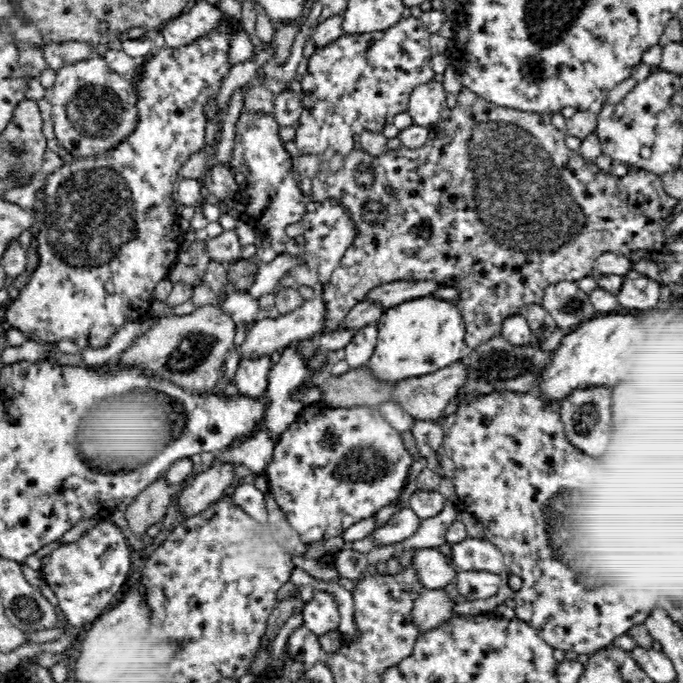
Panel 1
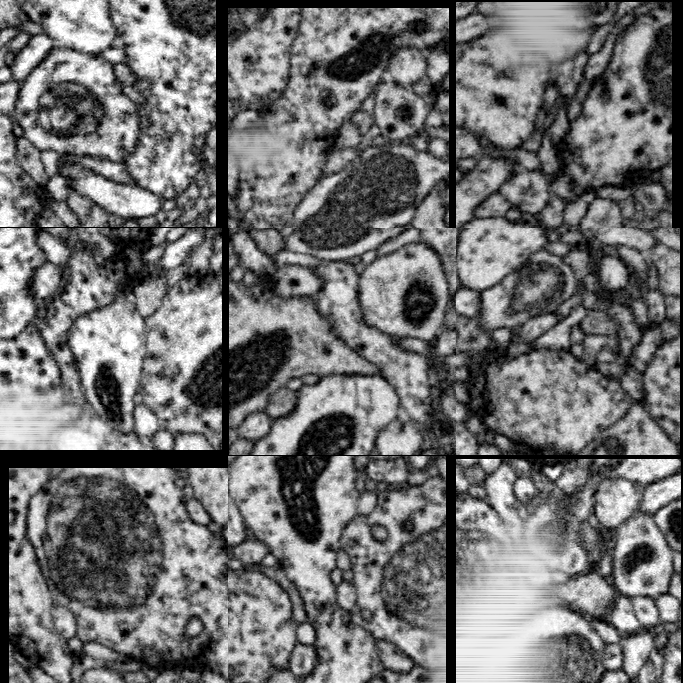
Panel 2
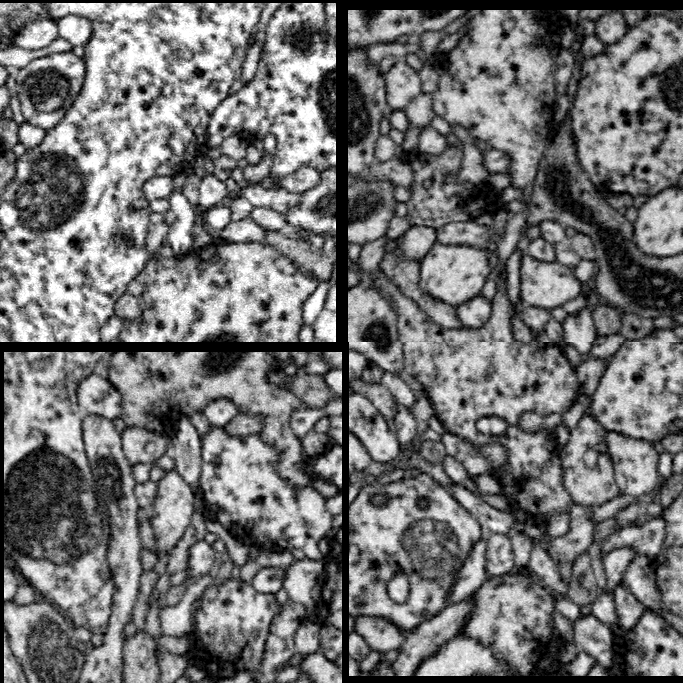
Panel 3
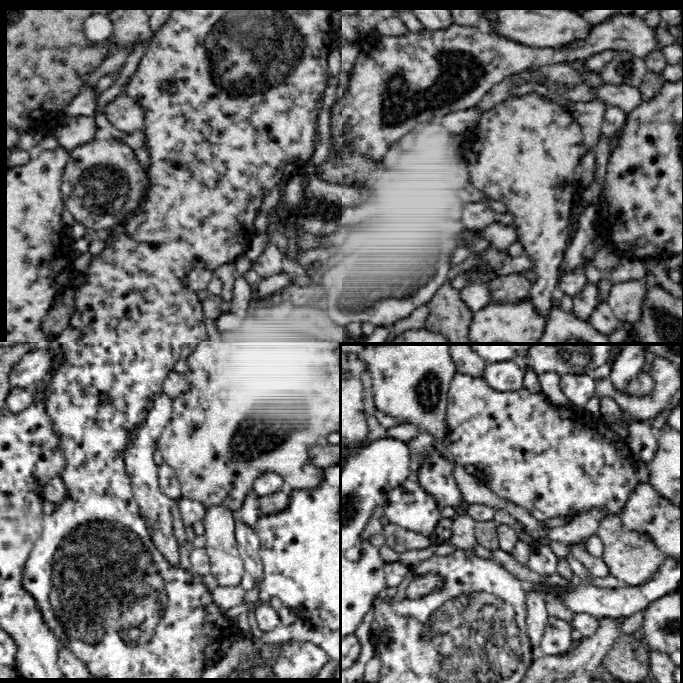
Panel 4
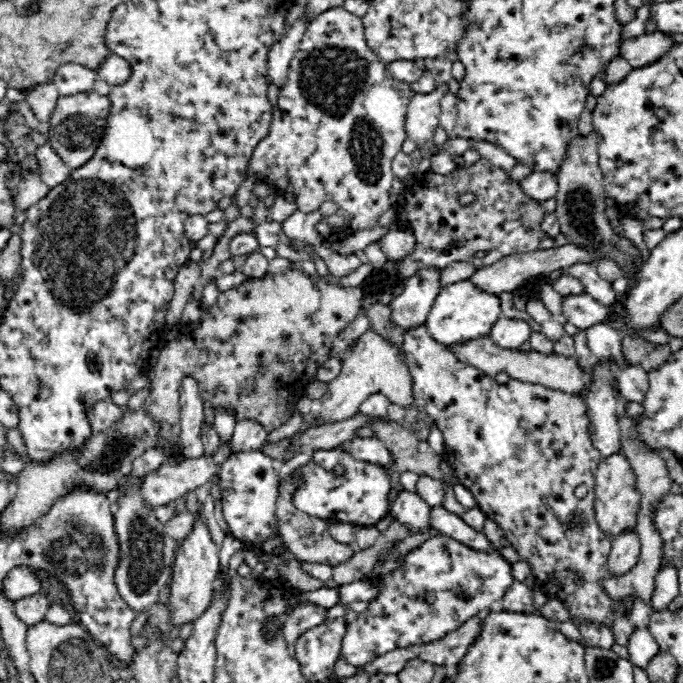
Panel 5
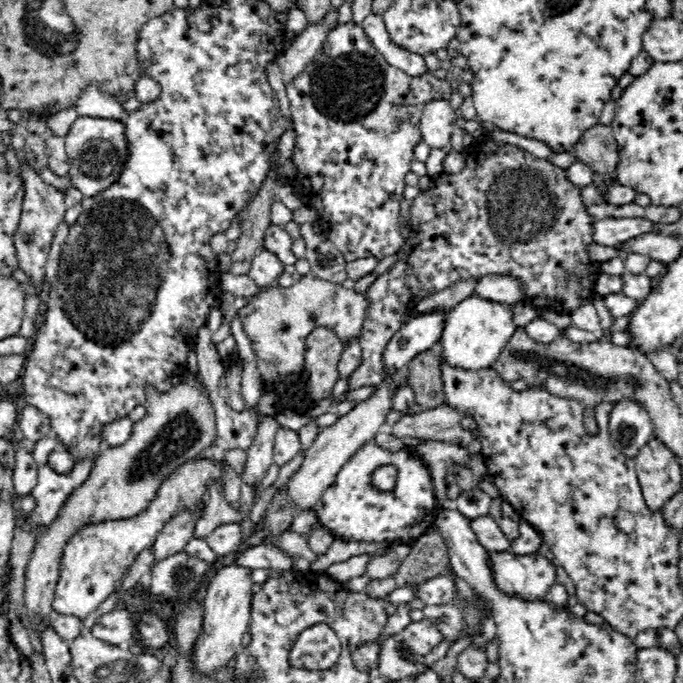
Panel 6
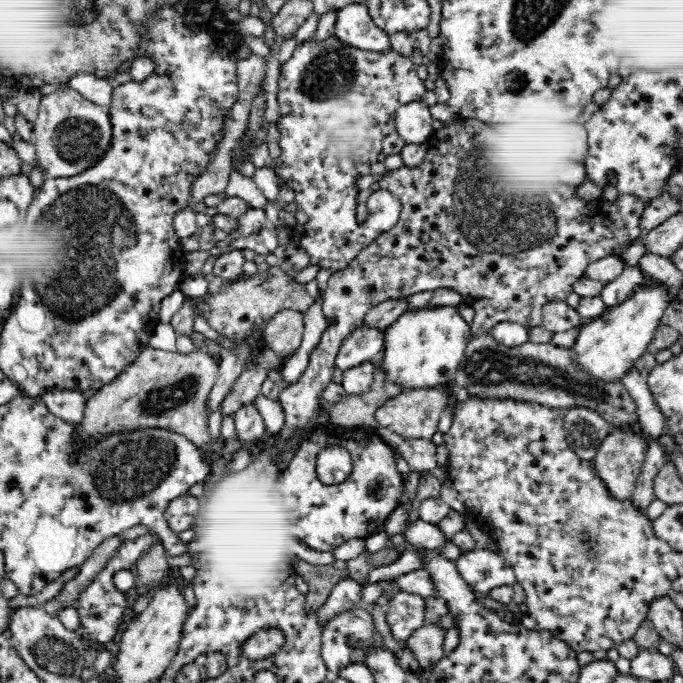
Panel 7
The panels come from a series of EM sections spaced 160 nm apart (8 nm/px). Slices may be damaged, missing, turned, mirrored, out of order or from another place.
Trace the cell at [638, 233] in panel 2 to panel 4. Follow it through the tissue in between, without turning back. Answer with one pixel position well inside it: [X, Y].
[625, 298]

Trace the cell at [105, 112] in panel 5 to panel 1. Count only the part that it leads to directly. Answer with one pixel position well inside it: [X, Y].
[94, 111]

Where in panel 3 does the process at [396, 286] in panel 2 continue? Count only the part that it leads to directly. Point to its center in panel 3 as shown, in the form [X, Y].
[363, 335]

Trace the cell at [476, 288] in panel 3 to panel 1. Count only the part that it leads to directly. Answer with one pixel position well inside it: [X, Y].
[418, 337]

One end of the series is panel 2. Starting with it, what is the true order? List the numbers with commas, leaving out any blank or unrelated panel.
2, 4, 3, 5, 6, 7, 1

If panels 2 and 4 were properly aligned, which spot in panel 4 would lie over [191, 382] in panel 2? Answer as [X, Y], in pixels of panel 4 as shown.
[217, 447]

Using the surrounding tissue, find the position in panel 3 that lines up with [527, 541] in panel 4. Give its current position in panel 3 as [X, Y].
[482, 462]

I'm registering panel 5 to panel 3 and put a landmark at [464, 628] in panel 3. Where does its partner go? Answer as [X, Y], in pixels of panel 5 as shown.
[493, 674]

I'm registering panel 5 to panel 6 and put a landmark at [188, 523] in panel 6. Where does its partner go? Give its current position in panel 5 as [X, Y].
[146, 505]

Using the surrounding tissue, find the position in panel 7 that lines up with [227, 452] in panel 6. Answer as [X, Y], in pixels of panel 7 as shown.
[188, 436]

